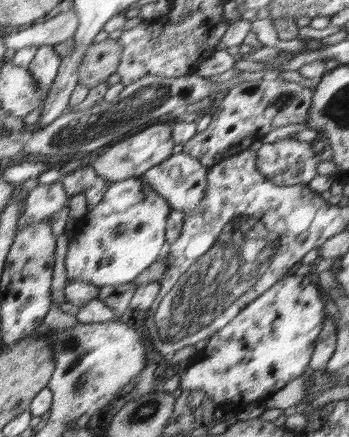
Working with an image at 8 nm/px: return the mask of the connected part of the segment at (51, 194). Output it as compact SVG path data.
M61 182L37 185L28 192L25 211L19 217L18 226L47 221L53 214L67 206L69 198Z

